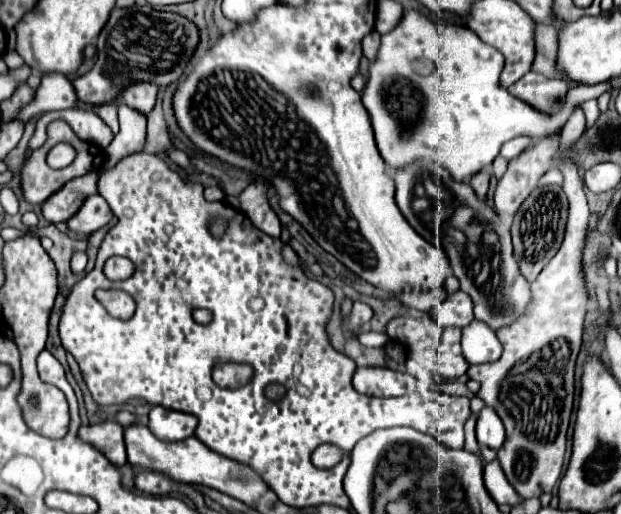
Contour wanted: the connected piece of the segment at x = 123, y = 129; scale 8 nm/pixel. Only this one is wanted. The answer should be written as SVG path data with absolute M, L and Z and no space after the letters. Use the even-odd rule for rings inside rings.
M120 102L118 106L118 118L120 118L120 132L106 148L108 160L104 168L114 168L126 156L144 152L146 146L146 118L142 118L140 112L128 108L124 102Z

